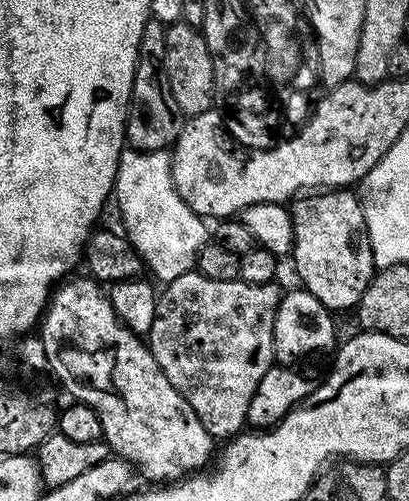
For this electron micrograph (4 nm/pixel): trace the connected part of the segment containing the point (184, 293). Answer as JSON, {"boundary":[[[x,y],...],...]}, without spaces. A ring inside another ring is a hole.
{"boundary":[[[190,271],[183,275],[179,275],[172,281],[166,282],[167,289],[158,294],[155,303],[155,318],[153,319],[153,327],[149,334],[149,348],[153,359],[157,359],[157,363],[161,367],[161,371],[165,371],[165,379],[169,379],[169,383],[173,383],[173,387],[177,387],[177,391],[181,391],[181,395],[185,399],[185,403],[189,403],[189,407],[193,407],[193,415],[197,415],[197,419],[201,419],[201,427],[205,427],[205,431],[209,431],[209,435],[213,439],[230,439],[239,436],[244,432],[247,425],[247,412],[249,411],[249,399],[253,399],[253,391],[257,391],[257,383],[261,383],[265,371],[269,371],[272,365],[276,364],[275,360],[275,344],[273,343],[273,327],[275,326],[275,309],[279,305],[281,289],[278,284],[272,283],[267,285],[254,285],[251,282],[243,280],[226,281],[225,279],[209,279],[209,275],[198,271]]]}

